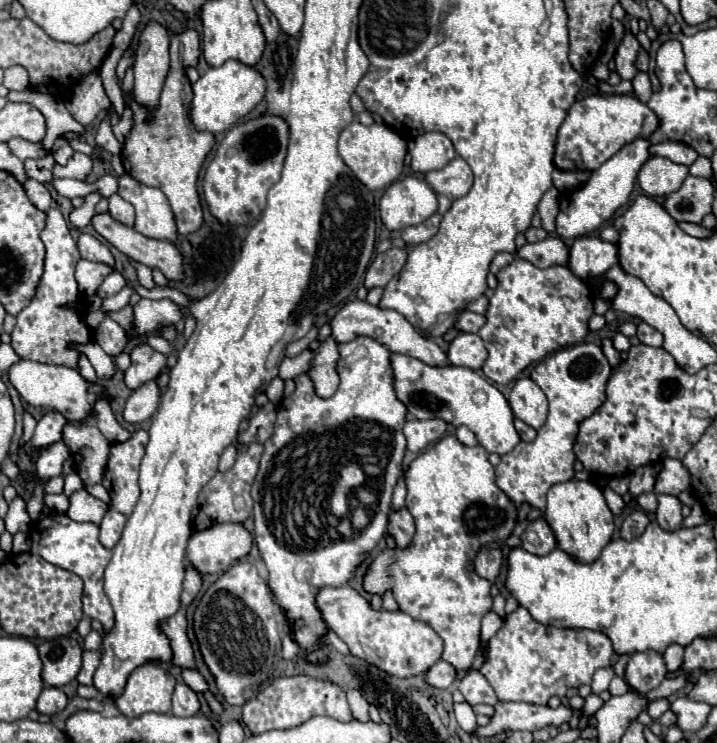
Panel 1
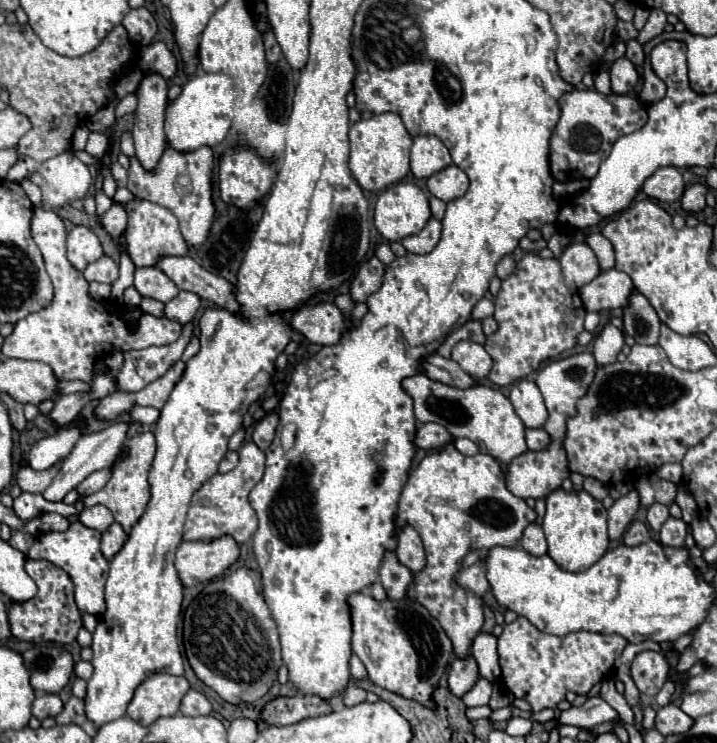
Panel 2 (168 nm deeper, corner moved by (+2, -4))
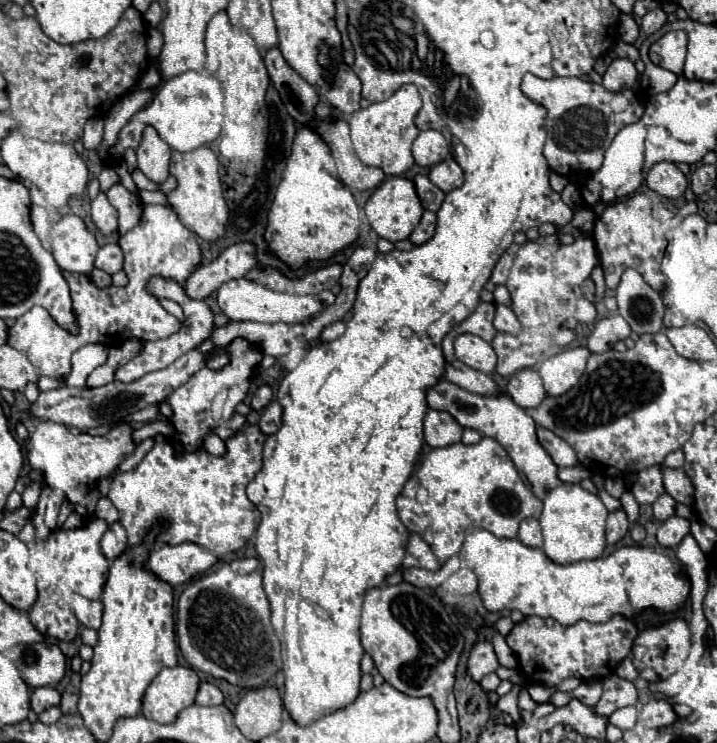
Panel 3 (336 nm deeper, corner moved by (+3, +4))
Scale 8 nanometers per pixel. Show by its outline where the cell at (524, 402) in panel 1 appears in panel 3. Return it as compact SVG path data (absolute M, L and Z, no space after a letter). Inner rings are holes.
M531 368L515 372L509 378L505 390L507 394L511 394L515 404L519 404L521 408L535 408L547 396L541 376Z

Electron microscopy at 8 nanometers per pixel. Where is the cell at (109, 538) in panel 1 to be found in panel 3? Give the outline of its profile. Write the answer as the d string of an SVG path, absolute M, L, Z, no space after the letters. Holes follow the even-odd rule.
M113 522L101 538L101 550L103 550L107 560L115 560L125 552L125 548L127 548L125 528L119 522Z

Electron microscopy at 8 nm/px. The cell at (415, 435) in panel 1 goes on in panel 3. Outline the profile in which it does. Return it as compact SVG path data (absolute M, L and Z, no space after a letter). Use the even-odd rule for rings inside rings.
M441 410L427 412L423 430L425 430L425 442L431 448L457 444L461 442L461 434L463 434L463 428L459 426L459 422L449 412L441 412Z

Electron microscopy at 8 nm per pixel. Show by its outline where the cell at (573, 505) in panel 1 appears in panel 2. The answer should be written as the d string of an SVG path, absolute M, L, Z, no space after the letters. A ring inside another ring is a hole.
M554 490L546 498L546 514L542 522L546 540L548 540L548 556L568 572L582 572L590 568L590 564L598 562L602 554L608 550L608 528L606 528L606 508L600 500L592 498L586 490Z

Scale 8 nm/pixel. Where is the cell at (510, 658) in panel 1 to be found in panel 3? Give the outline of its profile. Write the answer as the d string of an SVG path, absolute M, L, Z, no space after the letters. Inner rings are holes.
M529 616L513 628L513 632L507 636L507 644L515 652L519 666L521 668L529 666L531 682L555 686L569 676L587 680L615 674L619 662L631 654L637 634L639 630L635 622L625 616L613 616L603 624L579 620L571 626L561 626L553 618Z

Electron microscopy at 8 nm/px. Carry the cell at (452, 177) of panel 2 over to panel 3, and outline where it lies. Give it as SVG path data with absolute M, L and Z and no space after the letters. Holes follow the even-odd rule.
M447 158L431 168L429 180L447 194L463 184L463 170L453 158Z

